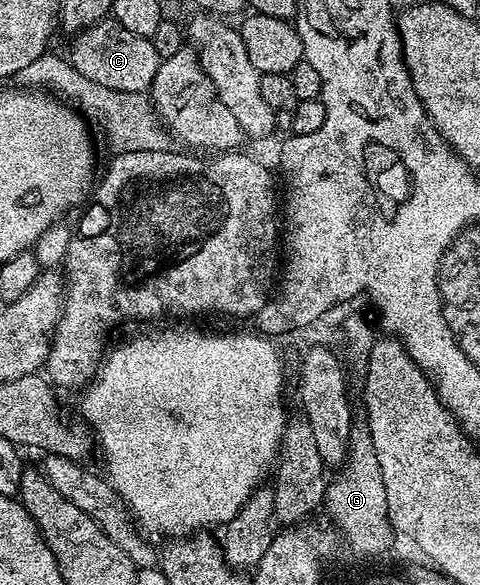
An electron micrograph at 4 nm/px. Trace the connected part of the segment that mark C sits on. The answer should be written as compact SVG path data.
M105 18L75 33L71 39L72 49L66 52L66 59L78 74L90 78L90 82L127 92L148 92L151 89L161 59L149 37L130 34L130 30L123 28L118 21Z

